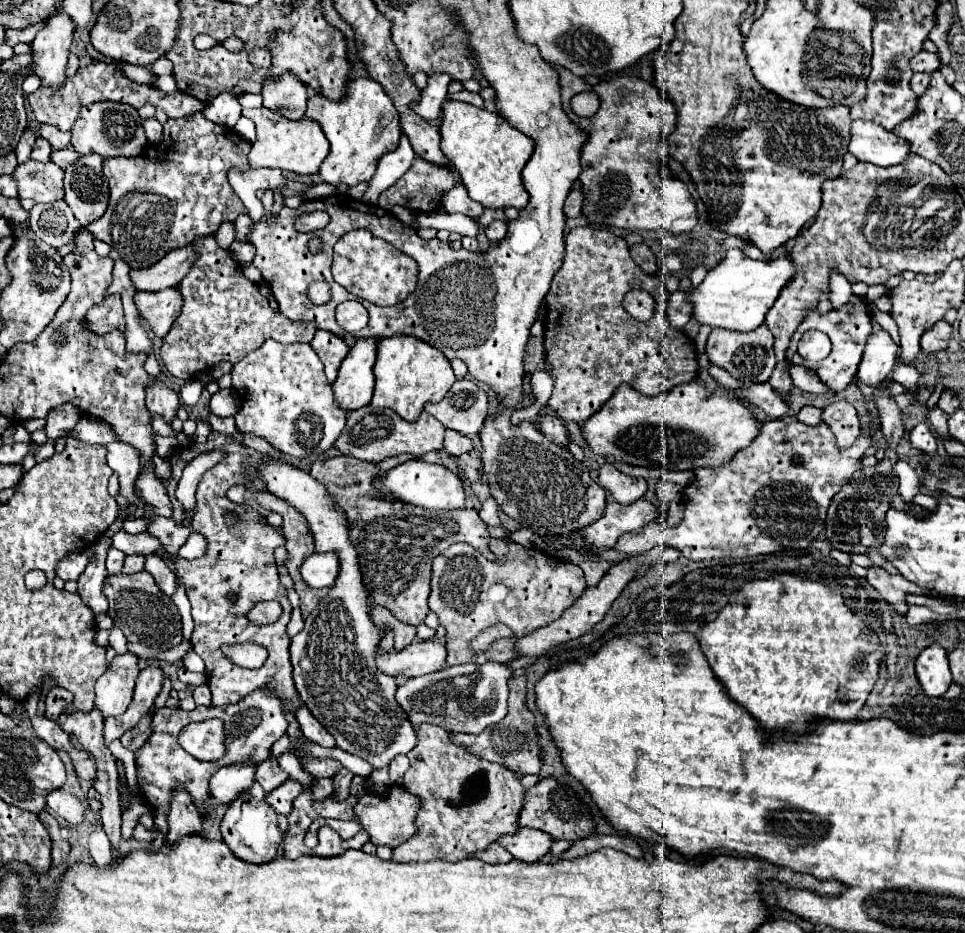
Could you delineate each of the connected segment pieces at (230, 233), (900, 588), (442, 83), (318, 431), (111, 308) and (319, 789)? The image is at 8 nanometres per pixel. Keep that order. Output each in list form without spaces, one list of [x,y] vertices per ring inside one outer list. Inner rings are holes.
[[[222,222],[222,224],[218,226],[214,238],[216,238],[216,242],[218,242],[220,248],[228,250],[230,244],[234,242],[234,238],[236,238],[236,228],[234,228],[234,224],[232,224],[232,222]]]
[[[870,566],[868,568],[868,584],[874,586],[882,598],[894,606],[896,612],[900,614],[906,614],[908,606],[906,606],[906,600],[904,600],[904,594],[908,592],[916,592],[916,594],[932,594],[928,590],[920,590],[918,586],[912,586],[912,582],[904,580],[902,576],[892,576],[888,574],[884,568],[880,566]]]
[[[434,74],[428,78],[428,86],[422,90],[418,102],[410,102],[410,110],[424,120],[436,120],[442,112],[442,104],[448,96],[448,84],[452,82],[450,74]]]
[[[264,342],[264,346],[234,364],[232,388],[240,398],[240,410],[234,416],[238,430],[266,438],[288,456],[308,458],[328,452],[346,426],[346,414],[336,408],[332,384],[310,344]]]
[[[110,294],[104,298],[104,302],[86,314],[86,322],[92,332],[106,334],[112,328],[124,330],[124,310],[120,294]]]
[[[330,778],[315,780],[311,786],[311,790],[314,798],[318,801],[322,801],[333,794],[334,784]]]

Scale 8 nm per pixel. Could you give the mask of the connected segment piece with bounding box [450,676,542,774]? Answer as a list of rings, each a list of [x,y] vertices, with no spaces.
[[[526,676],[520,678],[510,678],[508,680],[510,688],[510,698],[508,698],[508,714],[502,722],[496,726],[490,726],[482,734],[450,734],[450,740],[464,748],[466,752],[480,756],[490,762],[504,764],[512,772],[520,774],[538,774],[540,772],[540,746],[538,746],[538,734],[534,730],[534,716],[526,708]]]

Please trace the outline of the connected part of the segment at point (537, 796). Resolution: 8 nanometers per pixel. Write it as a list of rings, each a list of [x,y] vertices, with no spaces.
[[[544,778],[530,790],[526,790],[524,806],[518,814],[518,826],[528,826],[550,834],[554,840],[582,840],[594,830],[594,822],[588,806],[576,796],[576,792],[568,784],[560,784],[554,778]]]

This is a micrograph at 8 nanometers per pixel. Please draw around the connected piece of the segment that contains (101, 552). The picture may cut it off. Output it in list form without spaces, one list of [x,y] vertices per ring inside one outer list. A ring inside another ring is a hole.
[[[98,538],[94,544],[94,552],[96,552],[96,560],[90,562],[86,566],[86,570],[80,574],[78,578],[78,594],[82,598],[82,602],[94,612],[106,612],[108,610],[108,600],[104,598],[103,584],[106,574],[108,574],[105,560],[108,548],[110,548],[112,540],[110,538]]]

